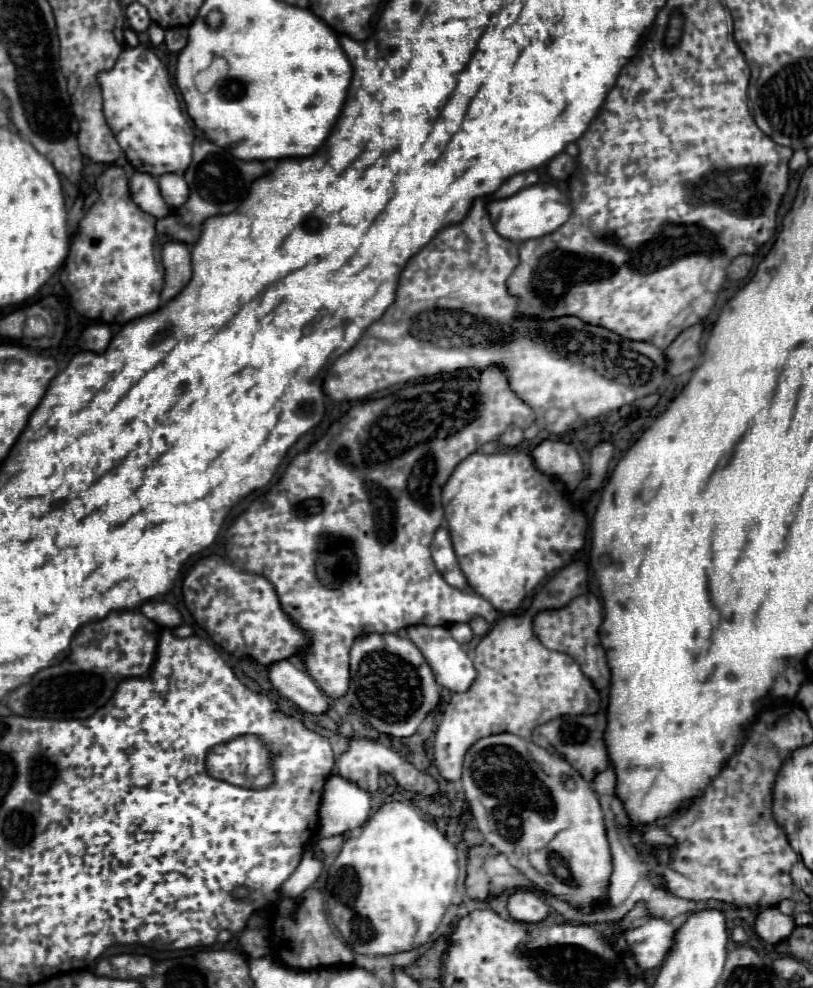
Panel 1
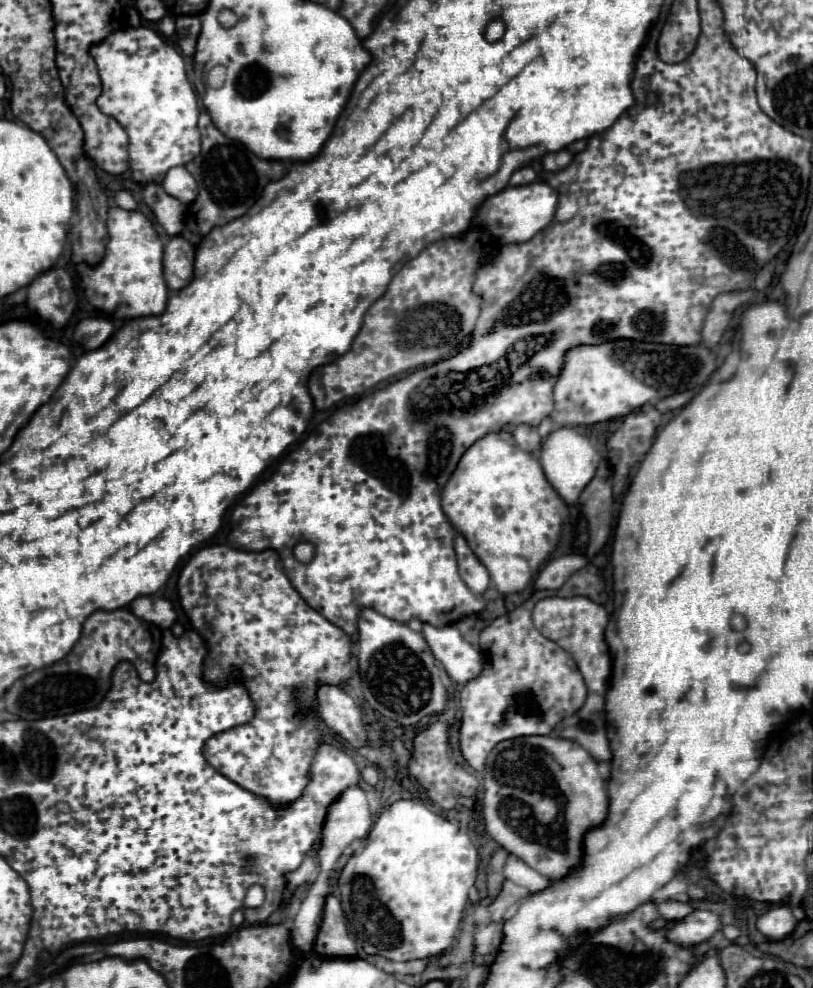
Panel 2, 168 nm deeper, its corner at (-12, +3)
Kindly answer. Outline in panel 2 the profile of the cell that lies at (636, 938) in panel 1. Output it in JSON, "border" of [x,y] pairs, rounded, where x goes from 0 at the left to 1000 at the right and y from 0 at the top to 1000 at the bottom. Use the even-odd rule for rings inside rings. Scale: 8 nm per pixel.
{"border":[[[851,922],[819,940],[819,950],[829,956],[851,961],[854,956],[871,952],[886,938],[886,930],[876,922]]]}

